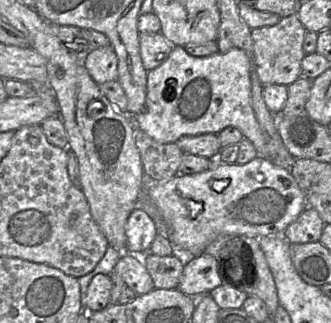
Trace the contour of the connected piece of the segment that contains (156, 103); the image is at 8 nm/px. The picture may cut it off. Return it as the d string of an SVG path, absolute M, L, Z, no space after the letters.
M172 46L168 58L147 73L144 109L132 116L134 124L159 143L236 127L252 142L257 156L268 158L268 144L252 107L250 73L251 57L242 49L195 57L185 47Z

